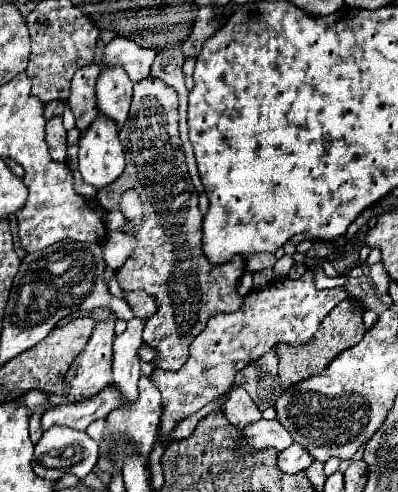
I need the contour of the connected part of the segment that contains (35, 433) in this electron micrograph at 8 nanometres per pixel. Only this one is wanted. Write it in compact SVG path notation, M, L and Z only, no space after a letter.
M38 410L36 414L33 414L29 421L29 432L30 432L30 439L32 440L33 444L37 444L43 434L43 430L40 424L40 419L42 414L44 414L46 410Z

